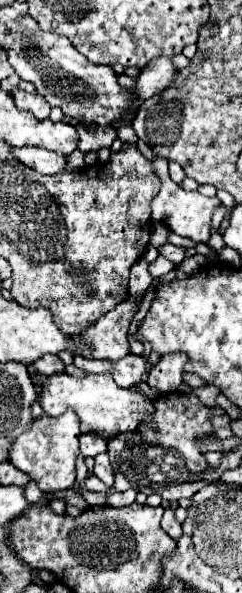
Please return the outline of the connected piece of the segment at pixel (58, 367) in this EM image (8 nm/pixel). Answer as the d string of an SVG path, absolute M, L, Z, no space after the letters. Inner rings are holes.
M42 355L40 359L36 359L32 363L32 367L38 375L46 375L46 377L50 377L54 373L64 373L64 363L58 355Z

